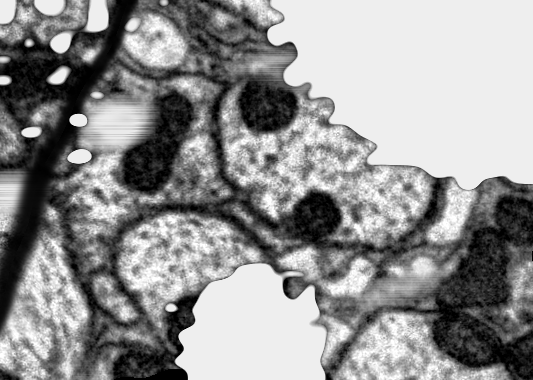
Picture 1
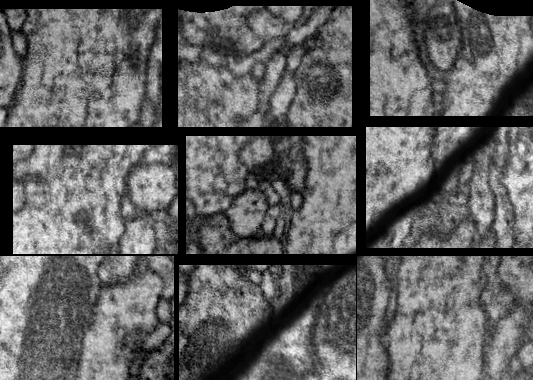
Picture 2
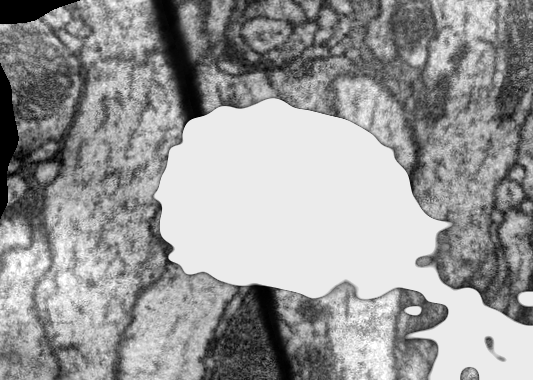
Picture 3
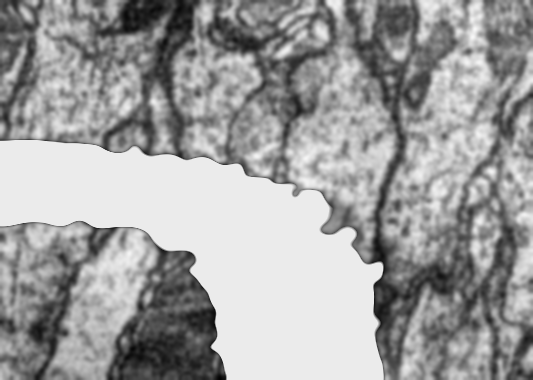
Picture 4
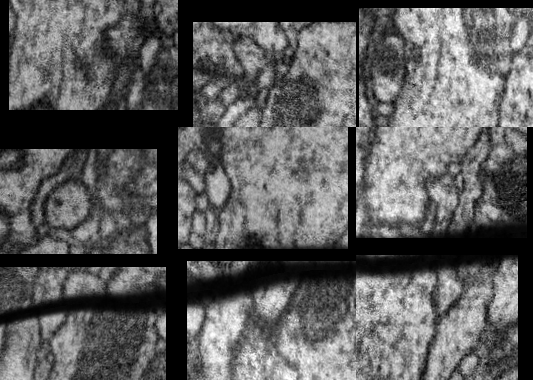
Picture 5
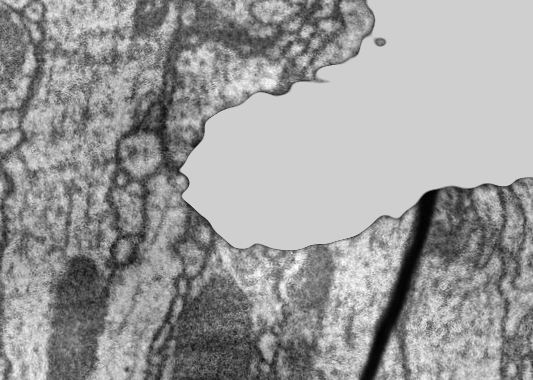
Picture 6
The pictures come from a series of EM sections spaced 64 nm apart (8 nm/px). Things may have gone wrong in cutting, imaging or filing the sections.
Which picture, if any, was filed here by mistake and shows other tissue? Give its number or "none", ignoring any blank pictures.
1

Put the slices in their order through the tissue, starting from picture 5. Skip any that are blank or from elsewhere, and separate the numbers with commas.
5, 2, 6, 4, 3

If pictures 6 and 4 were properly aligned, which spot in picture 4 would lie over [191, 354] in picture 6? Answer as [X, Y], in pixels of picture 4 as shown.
[153, 347]

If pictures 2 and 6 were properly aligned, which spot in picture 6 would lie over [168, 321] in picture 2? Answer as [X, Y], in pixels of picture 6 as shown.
[180, 301]

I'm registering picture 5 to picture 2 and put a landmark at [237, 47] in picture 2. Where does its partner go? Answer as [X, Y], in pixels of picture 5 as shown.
[217, 71]

